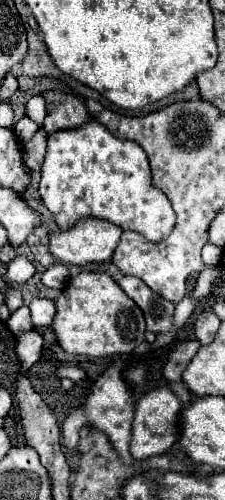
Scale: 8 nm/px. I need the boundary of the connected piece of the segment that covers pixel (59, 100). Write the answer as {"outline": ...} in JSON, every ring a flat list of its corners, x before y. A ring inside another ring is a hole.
{"outline":[[44,91,44,97,48,101,46,105,48,115,44,121,44,129,48,133,56,133,62,129,76,129,92,119,88,109,82,105,82,99,72,93]]}

